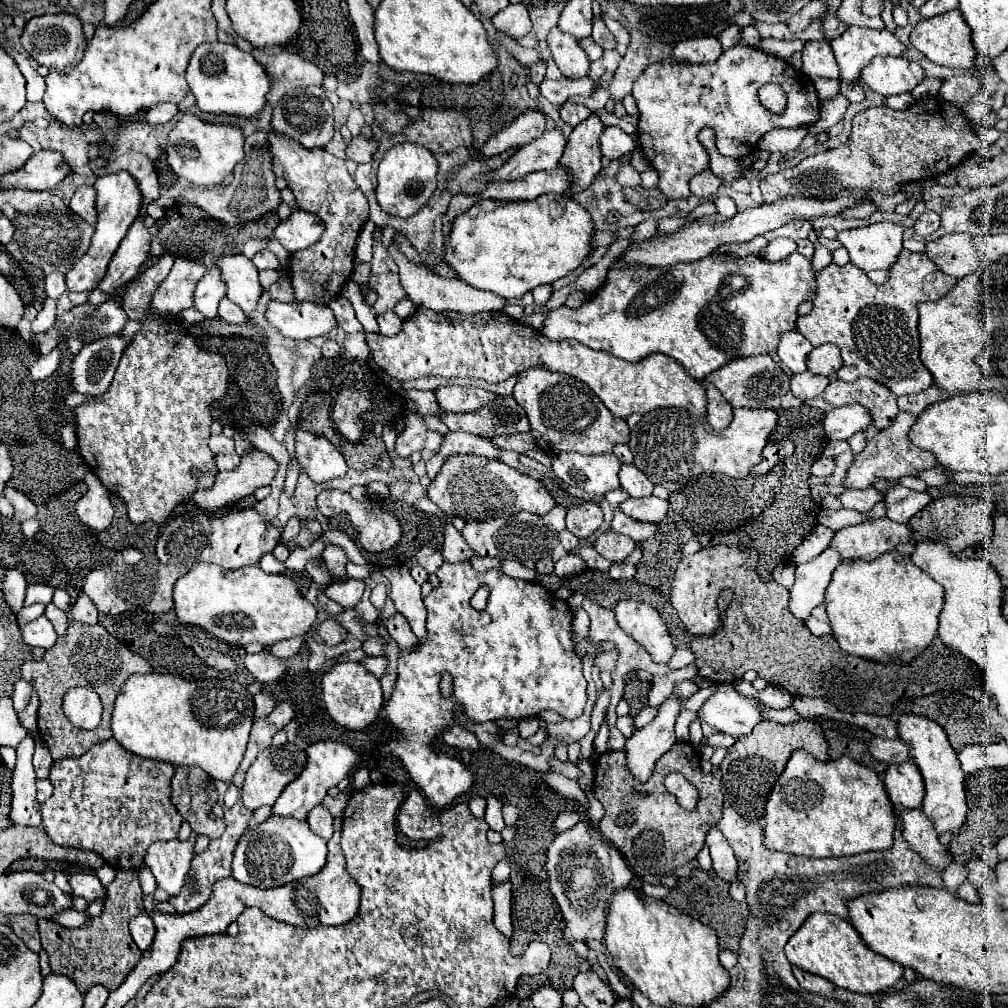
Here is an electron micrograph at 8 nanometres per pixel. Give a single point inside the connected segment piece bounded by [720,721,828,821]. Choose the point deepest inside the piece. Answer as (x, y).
(753, 764)

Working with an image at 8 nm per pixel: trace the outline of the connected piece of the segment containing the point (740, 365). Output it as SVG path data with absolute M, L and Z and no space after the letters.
M768 353L732 359L726 367L720 367L718 371L710 373L706 377L730 403L732 407L762 407L762 409L778 409L780 399L790 391L790 377L782 371L778 363Z

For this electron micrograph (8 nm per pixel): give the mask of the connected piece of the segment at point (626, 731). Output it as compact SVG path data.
M630 715L618 717L616 727L620 729L620 733L622 733L624 737L632 737L632 733L636 731L636 729L634 729L634 721L632 721L632 717L630 717Z

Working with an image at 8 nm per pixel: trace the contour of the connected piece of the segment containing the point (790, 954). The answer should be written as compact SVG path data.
M812 913L786 943L786 957L802 971L820 975L838 987L862 995L876 995L892 989L904 973L900 963L890 961L864 945L858 931L854 931L846 919L830 913Z

